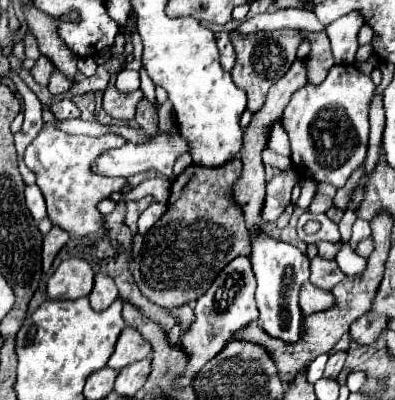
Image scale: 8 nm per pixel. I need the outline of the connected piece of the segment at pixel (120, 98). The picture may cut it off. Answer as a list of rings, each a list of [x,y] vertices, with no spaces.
[[[109,84],[103,94],[103,108],[109,116],[117,120],[133,120],[135,118],[135,106],[143,98],[141,90],[133,92],[121,92],[115,88],[115,84]]]

